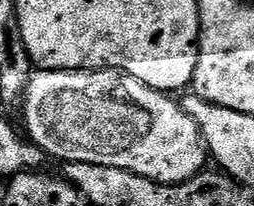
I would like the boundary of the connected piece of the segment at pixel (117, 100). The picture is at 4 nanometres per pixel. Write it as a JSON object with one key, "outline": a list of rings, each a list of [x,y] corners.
{"outline":[[[38,69],[29,79],[29,87],[25,89],[24,106],[26,130],[24,130],[24,133],[27,135],[28,141],[32,142],[34,146],[38,146],[50,159],[58,158],[58,163],[78,162],[79,164],[99,164],[107,168],[123,168],[127,172],[138,174],[152,182],[161,182],[164,186],[174,186],[180,182],[191,180],[196,174],[202,173],[206,169],[207,147],[205,137],[199,132],[195,120],[191,120],[185,110],[182,109],[180,101],[164,90],[156,90],[139,80],[135,80],[135,76],[126,74],[124,70],[79,70],[74,72],[72,70]]]}

